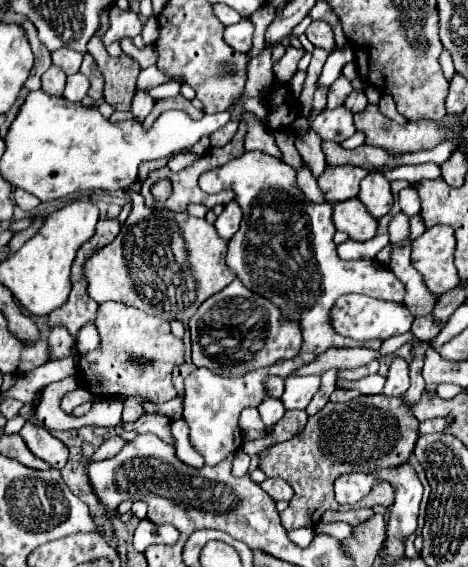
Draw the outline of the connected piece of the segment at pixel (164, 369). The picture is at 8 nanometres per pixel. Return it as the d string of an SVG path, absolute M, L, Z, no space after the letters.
M108 302L98 306L96 328L100 346L86 352L78 360L82 384L94 396L128 396L142 394L152 402L168 402L176 398L172 384L172 368L184 362L184 344L170 332L170 324L162 318L146 316L138 308Z

